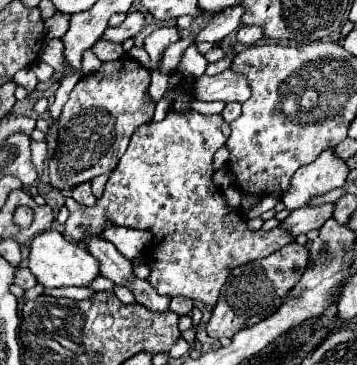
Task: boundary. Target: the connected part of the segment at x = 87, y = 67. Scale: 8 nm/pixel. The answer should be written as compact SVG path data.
M89 48L84 52L83 60L81 63L81 69L83 69L83 75L87 75L87 73L93 73L95 69L99 69L101 67L102 62L93 56L92 48Z

